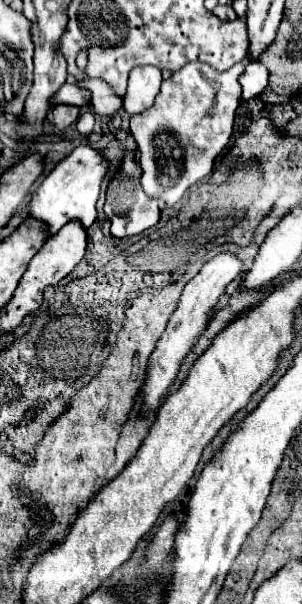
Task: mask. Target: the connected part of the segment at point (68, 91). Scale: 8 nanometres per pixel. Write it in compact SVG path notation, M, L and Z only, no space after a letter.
M65 82L53 98L53 104L73 104L73 106L91 106L91 92L79 86Z

